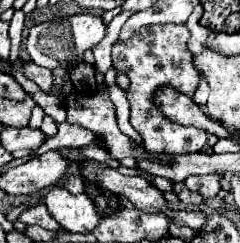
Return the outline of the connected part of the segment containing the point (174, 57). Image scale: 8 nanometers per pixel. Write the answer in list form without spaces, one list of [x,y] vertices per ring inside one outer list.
[[[153,25],[139,29],[125,43],[113,45],[113,67],[117,71],[123,71],[131,81],[131,87],[127,91],[127,99],[131,103],[131,125],[143,137],[143,149],[147,153],[165,153],[165,155],[199,153],[207,143],[205,131],[165,121],[159,109],[155,109],[155,105],[151,103],[155,89],[165,83],[193,97],[199,85],[197,81],[199,73],[191,65],[193,55],[187,49],[187,39],[189,39],[189,29],[185,25]]]

